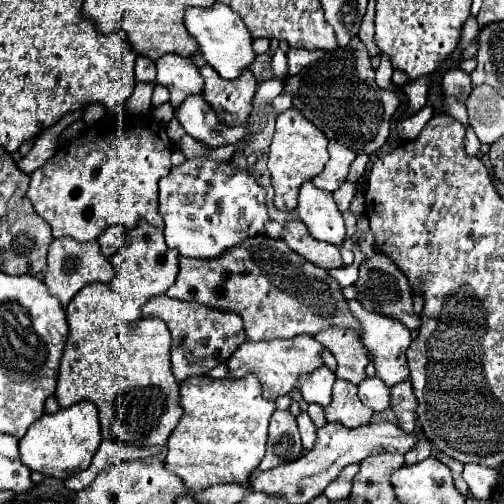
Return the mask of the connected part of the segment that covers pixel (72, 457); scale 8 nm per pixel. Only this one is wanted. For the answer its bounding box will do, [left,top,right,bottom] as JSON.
[20,402,102,478]

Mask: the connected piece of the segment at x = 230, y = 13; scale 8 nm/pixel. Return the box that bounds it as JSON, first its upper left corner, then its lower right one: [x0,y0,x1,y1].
[186,2,256,80]

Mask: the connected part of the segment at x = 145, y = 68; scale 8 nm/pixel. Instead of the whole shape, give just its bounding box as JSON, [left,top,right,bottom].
[136,56,156,84]

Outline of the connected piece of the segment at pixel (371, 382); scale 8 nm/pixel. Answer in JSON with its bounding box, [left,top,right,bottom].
[358,378,392,412]

